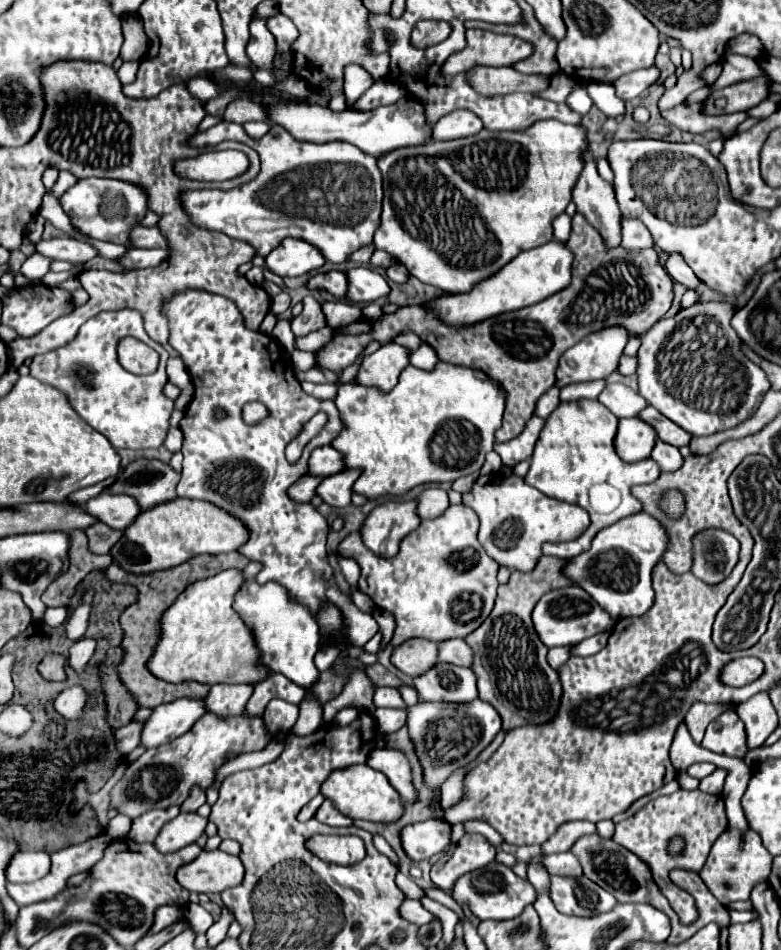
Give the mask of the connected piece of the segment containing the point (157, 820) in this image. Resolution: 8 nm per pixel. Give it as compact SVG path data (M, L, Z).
M166 807L166 809L152 809L146 811L144 815L136 817L132 821L132 829L128 833L128 839L136 843L152 843L152 839L158 835L164 823L174 819L180 813L180 807Z

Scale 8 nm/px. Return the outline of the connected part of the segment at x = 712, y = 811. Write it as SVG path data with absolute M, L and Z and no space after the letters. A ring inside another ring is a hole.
M676 791L672 795L658 797L658 799L650 801L634 817L628 817L626 821L618 823L616 833L614 833L614 841L650 865L652 875L654 875L656 885L660 887L662 895L670 901L680 922L689 925L698 917L695 900L684 889L676 887L668 875L672 869L700 871L706 863L710 847L720 837L720 833L726 831L726 827L728 827L728 819L724 813L724 799L720 795L708 795L702 791ZM674 835L682 835L686 839L686 849L680 857L666 855L666 843Z

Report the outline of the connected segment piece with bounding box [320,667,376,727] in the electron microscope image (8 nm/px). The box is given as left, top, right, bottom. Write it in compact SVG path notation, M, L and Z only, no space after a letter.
M362 667L362 669L356 669L356 671L350 675L348 683L344 685L342 693L324 705L320 727L322 727L322 725L330 725L330 721L334 721L336 713L338 713L340 709L344 709L344 707L354 707L354 709L358 709L360 713L370 713L370 715L372 715L372 713L376 711L376 705L374 705L374 701L372 701L374 691L376 691L376 687L374 687L374 683L370 681L370 677L368 677L368 673L364 671L364 667Z

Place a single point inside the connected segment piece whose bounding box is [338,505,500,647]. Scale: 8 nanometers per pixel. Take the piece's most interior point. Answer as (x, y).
(441, 585)

